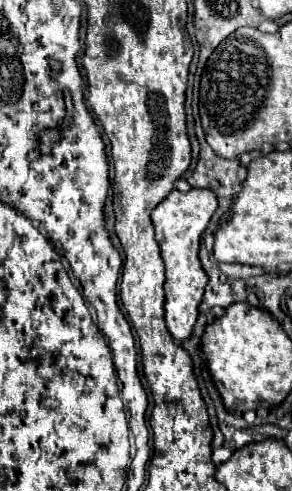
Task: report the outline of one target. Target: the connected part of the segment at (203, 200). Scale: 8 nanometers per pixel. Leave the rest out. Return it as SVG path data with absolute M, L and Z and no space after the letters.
M190 188L188 192L172 190L154 210L152 224L156 232L156 242L160 244L160 254L166 264L166 300L164 300L164 320L172 336L176 340L186 340L192 334L192 328L198 318L198 306L204 296L204 286L208 284L208 276L200 266L198 250L200 250L200 234L206 230L214 210L218 208L216 194L208 188Z

